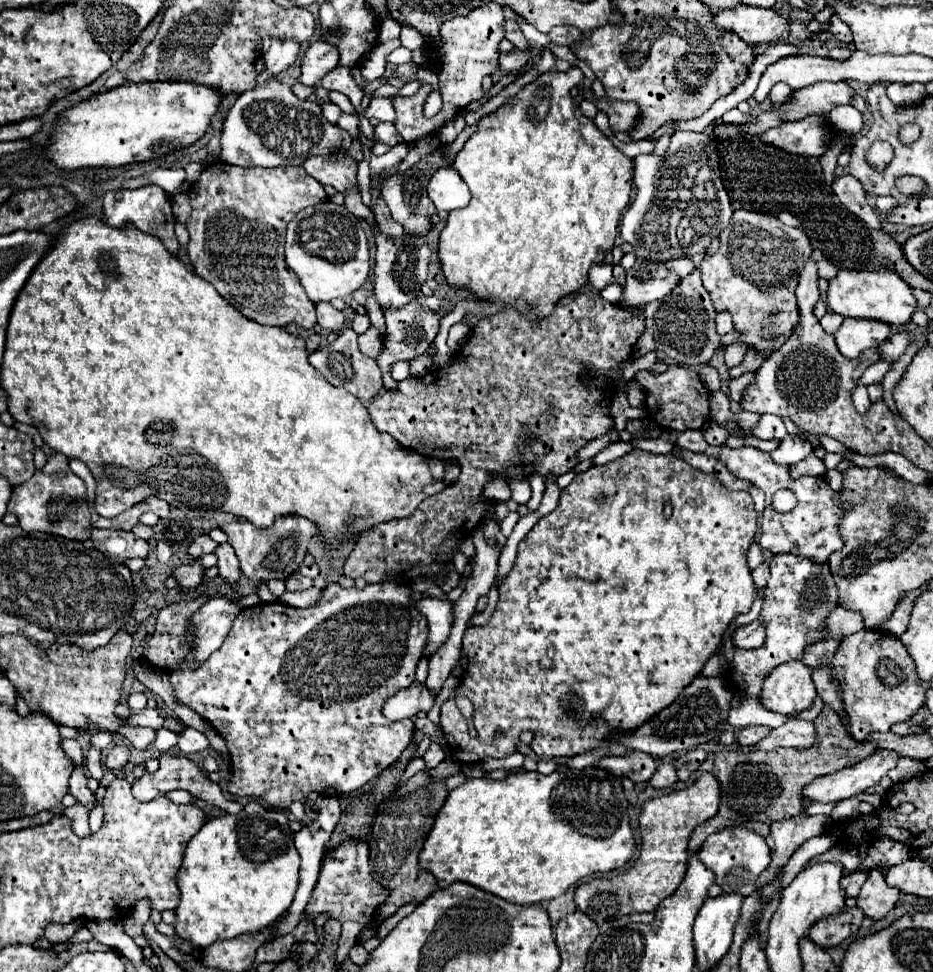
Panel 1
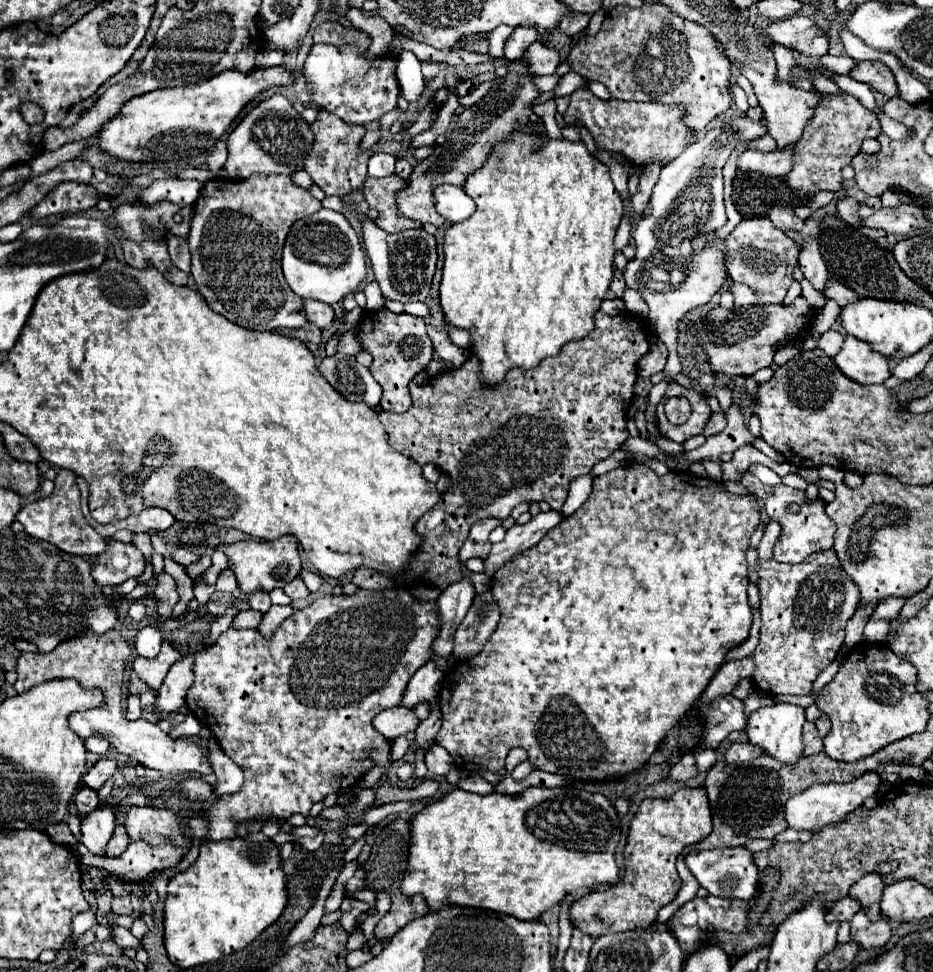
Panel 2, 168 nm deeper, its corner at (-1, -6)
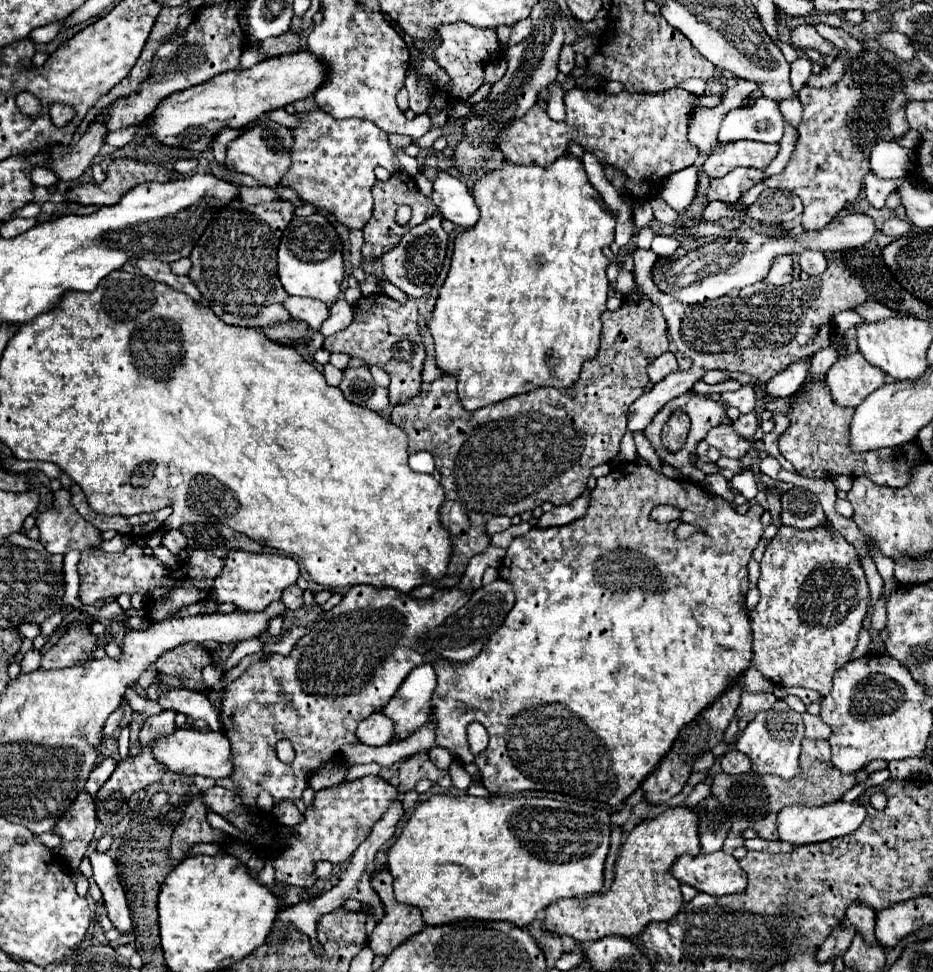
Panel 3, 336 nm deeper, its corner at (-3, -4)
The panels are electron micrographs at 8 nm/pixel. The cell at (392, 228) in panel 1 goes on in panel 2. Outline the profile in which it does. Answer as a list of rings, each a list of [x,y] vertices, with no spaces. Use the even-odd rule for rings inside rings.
[[[391,174],[387,178],[367,178],[367,182],[363,186],[365,202],[369,204],[369,208],[375,208],[379,212],[375,224],[389,234],[423,226],[417,220],[401,218],[401,214],[397,214],[395,194],[397,194],[397,190],[403,190],[405,186],[407,186],[407,182],[403,178],[399,178],[397,174]]]

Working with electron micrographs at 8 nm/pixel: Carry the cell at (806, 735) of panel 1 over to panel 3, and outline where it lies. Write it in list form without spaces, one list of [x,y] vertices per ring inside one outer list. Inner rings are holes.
[[[803,714],[805,718],[805,736],[811,740],[827,740],[831,736],[831,728],[827,728],[827,724],[823,724],[821,716],[811,716],[811,714]]]

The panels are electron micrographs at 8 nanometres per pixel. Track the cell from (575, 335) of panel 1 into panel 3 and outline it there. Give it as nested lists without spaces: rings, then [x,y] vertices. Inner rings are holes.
[[[641,294],[641,302],[625,300],[617,312],[603,312],[601,348],[595,358],[587,360],[581,368],[577,382],[571,388],[551,388],[541,386],[533,392],[521,396],[511,396],[497,404],[483,406],[479,410],[465,410],[457,396],[455,376],[439,376],[431,384],[423,384],[415,400],[407,404],[393,406],[391,422],[403,428],[409,436],[409,454],[421,450],[435,458],[437,470],[441,470],[441,482],[445,492],[467,492],[467,502],[463,500],[463,512],[453,512],[453,502],[445,502],[441,508],[441,524],[451,534],[451,560],[447,566],[447,576],[463,574],[467,560],[481,554],[489,546],[489,536],[485,534],[485,522],[491,516],[515,516],[525,510],[533,510],[543,502],[553,502],[555,506],[569,504],[575,500],[591,476],[591,468],[597,464],[611,462],[619,454],[621,436],[627,432],[627,410],[643,394],[647,386],[647,364],[667,352],[667,326],[659,308]]]

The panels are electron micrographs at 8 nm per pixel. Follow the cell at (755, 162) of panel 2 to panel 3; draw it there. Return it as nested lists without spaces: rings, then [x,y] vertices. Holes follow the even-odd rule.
[[[735,168],[727,176],[711,180],[707,198],[711,200],[723,200],[723,202],[737,202],[743,192],[753,188],[757,182],[763,180],[763,170],[759,168]]]

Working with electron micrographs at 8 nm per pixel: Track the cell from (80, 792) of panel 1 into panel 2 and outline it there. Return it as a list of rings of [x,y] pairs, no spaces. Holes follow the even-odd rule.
[[[97,808],[95,812],[87,814],[81,822],[83,844],[95,856],[105,856],[105,846],[111,840],[113,830],[115,830],[113,808]]]

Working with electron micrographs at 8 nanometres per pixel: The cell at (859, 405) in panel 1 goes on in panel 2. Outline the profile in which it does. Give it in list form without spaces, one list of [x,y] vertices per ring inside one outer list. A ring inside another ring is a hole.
[[[853,336],[845,338],[845,344],[833,362],[849,380],[863,386],[883,384],[891,376],[887,358],[873,352],[865,342]]]

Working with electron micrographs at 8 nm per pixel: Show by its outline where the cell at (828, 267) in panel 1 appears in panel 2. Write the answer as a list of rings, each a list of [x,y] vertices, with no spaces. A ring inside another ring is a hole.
[[[827,282],[827,286],[825,286],[827,290],[825,290],[825,294],[829,296],[829,298],[833,298],[841,308],[843,306],[847,306],[849,302],[855,302],[855,300],[859,300],[859,296],[855,294],[855,292],[851,292],[847,286],[841,286],[841,284],[837,284],[837,282]]]

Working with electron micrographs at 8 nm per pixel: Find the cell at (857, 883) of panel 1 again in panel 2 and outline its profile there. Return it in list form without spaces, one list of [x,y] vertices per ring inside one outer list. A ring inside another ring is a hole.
[[[843,898],[839,902],[835,902],[835,906],[827,912],[827,922],[843,922],[843,920],[851,920],[857,912],[861,910],[861,906],[857,906],[857,900],[853,898]]]

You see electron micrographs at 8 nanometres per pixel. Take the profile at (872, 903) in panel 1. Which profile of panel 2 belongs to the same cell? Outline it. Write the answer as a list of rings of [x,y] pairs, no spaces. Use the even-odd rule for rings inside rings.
[[[861,910],[851,920],[851,940],[857,942],[861,948],[881,948],[891,938],[891,926],[885,918],[879,918],[877,922],[871,922],[867,914]]]

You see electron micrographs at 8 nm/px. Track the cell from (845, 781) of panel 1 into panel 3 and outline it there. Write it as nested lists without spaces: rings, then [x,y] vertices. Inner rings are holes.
[[[837,800],[837,802],[829,802],[821,806],[801,806],[801,804],[785,806],[777,816],[777,826],[779,826],[781,840],[801,846],[801,844],[823,842],[823,840],[851,834],[863,824],[863,820],[865,820],[865,808],[859,800],[853,800],[853,802]]]

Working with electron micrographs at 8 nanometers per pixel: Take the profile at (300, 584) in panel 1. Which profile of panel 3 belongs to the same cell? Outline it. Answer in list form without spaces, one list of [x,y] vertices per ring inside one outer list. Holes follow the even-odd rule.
[[[293,584],[293,586],[289,586],[289,588],[283,590],[281,600],[285,602],[285,606],[287,606],[289,610],[297,610],[297,608],[303,606],[303,590],[301,590],[297,584]]]

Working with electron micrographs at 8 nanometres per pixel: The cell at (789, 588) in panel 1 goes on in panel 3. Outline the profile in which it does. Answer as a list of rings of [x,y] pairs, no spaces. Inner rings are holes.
[[[781,526],[769,540],[759,566],[761,576],[757,588],[761,598],[751,614],[755,668],[777,686],[811,688],[821,696],[827,696],[827,692],[831,692],[833,672],[851,660],[849,656],[855,648],[857,634],[869,606],[869,588],[857,550],[835,530],[797,530],[791,526]]]

